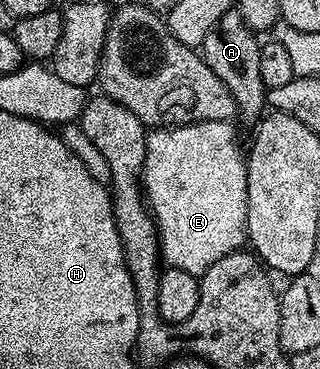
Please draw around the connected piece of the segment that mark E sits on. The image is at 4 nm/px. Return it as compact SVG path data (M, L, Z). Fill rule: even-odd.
M195 121L189 125L156 127L147 134L146 159L142 174L144 200L156 223L159 256L173 269L202 275L218 259L243 250L248 236L248 163L242 145L236 142L233 126L226 121Z

